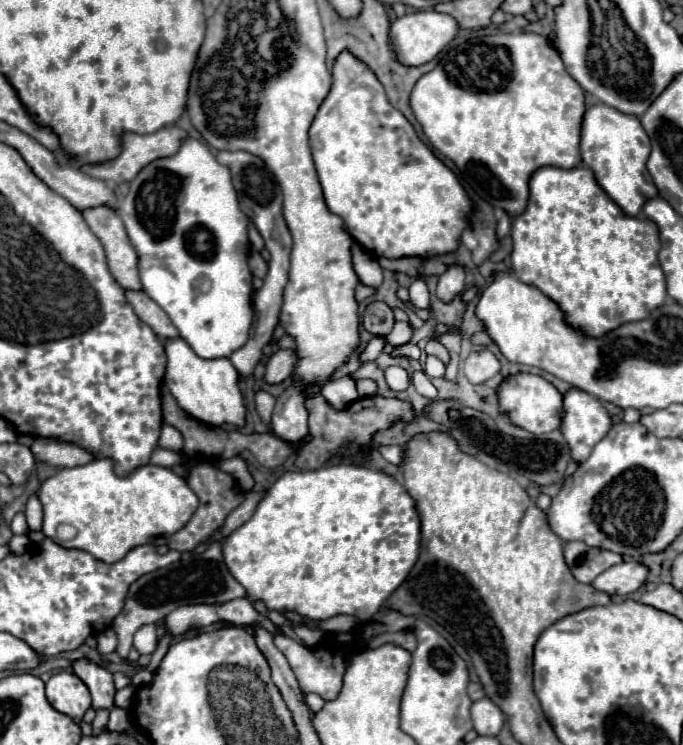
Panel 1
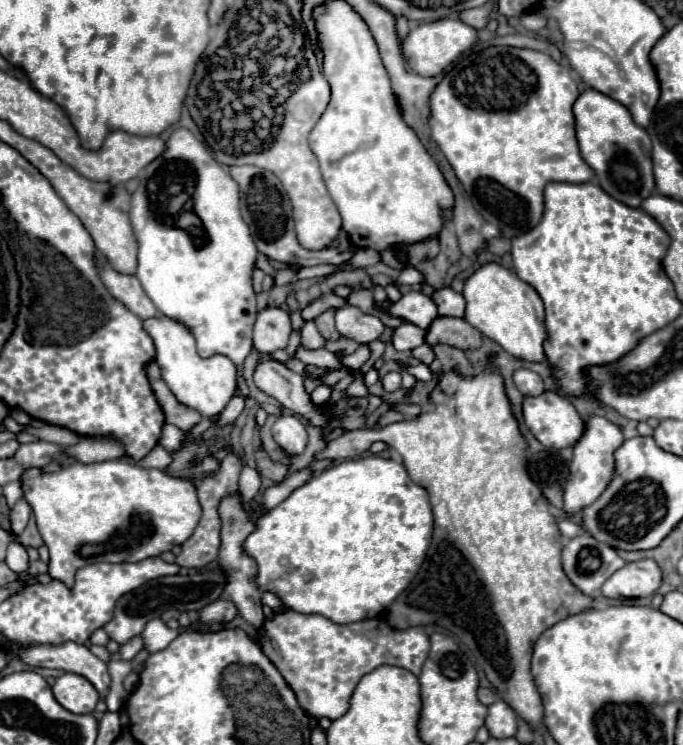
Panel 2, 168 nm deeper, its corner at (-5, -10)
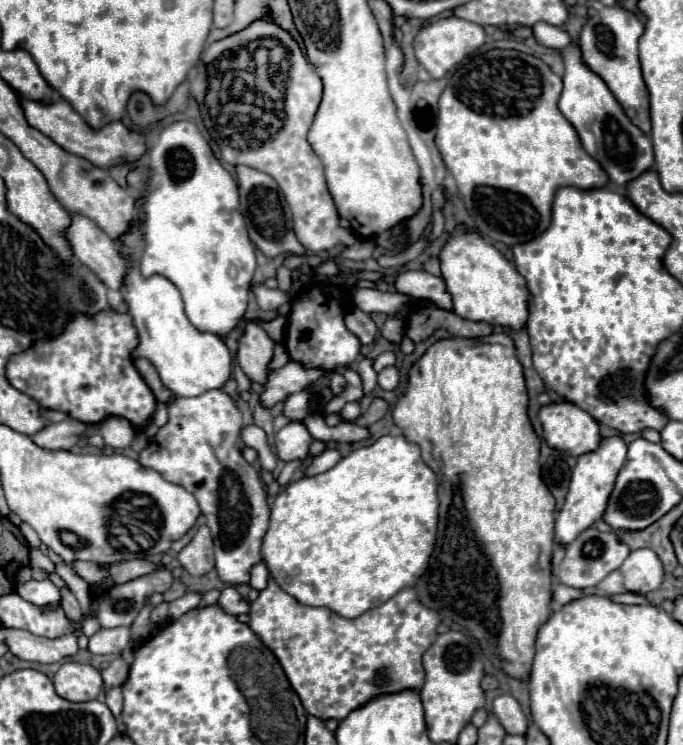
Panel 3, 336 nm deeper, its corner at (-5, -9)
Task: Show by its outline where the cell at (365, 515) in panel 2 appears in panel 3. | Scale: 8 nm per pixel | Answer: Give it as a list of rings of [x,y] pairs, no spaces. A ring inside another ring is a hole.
[[[382,435],[370,447],[358,447],[332,469],[290,483],[278,493],[270,527],[262,541],[262,559],[276,583],[300,603],[328,607],[342,617],[360,617],[400,589],[414,585],[428,567],[438,531],[438,479],[422,461],[420,447],[404,435]]]

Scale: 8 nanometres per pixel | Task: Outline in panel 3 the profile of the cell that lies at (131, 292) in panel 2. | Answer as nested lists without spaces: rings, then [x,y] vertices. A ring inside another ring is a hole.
[[[70,213],[70,227],[64,237],[80,263],[90,267],[108,289],[120,289],[128,263],[120,257],[116,243],[90,217]]]

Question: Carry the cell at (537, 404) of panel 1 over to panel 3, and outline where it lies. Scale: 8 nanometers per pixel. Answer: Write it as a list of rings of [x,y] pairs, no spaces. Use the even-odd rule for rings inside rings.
[[[560,401],[540,409],[538,419],[544,429],[546,443],[552,449],[566,451],[574,457],[598,449],[602,435],[598,421],[584,413],[584,409]]]

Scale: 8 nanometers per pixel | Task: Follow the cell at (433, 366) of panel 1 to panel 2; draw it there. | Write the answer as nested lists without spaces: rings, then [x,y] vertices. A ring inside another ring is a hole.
[[[400,364],[400,366],[404,366],[404,368],[406,368],[410,374],[414,374],[418,380],[430,382],[430,380],[436,378],[436,374],[430,370],[428,364],[418,364],[418,366],[406,366],[406,364]]]

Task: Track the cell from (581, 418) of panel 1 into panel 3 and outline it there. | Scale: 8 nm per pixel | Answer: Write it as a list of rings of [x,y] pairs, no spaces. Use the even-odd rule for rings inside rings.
[[[622,437],[602,439],[596,451],[578,457],[576,467],[572,469],[572,481],[566,495],[566,503],[556,519],[556,539],[560,545],[572,543],[584,529],[602,519],[604,509],[608,507],[608,497],[614,489],[616,475],[622,469],[624,461],[626,461],[626,443],[622,441]]]

